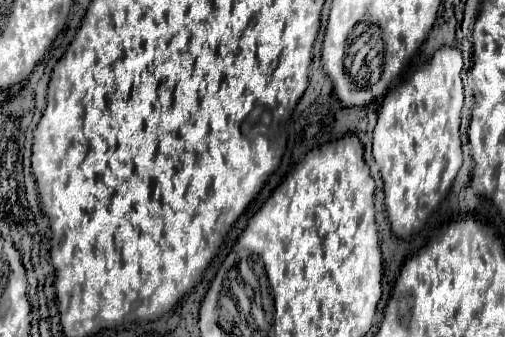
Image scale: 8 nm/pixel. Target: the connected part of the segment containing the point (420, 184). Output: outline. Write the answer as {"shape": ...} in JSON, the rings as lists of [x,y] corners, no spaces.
{"shape":[[[442,46],[418,72],[412,72],[406,80],[394,86],[378,106],[378,124],[374,128],[374,160],[380,166],[384,180],[384,202],[392,232],[400,238],[420,230],[426,224],[430,212],[446,198],[452,180],[462,164],[460,150],[460,114],[464,104],[462,94],[462,52],[452,46]]]}

